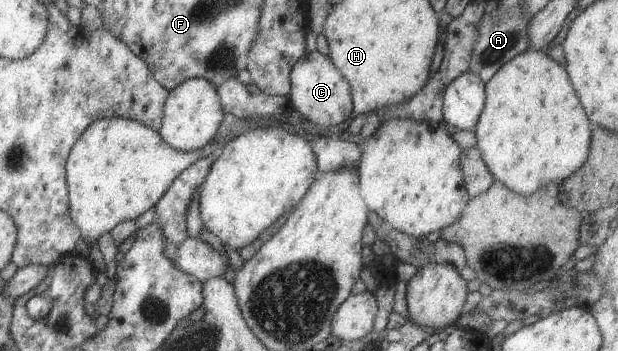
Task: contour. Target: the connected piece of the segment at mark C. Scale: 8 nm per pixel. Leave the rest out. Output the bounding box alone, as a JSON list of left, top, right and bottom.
[287,50,353,127]

